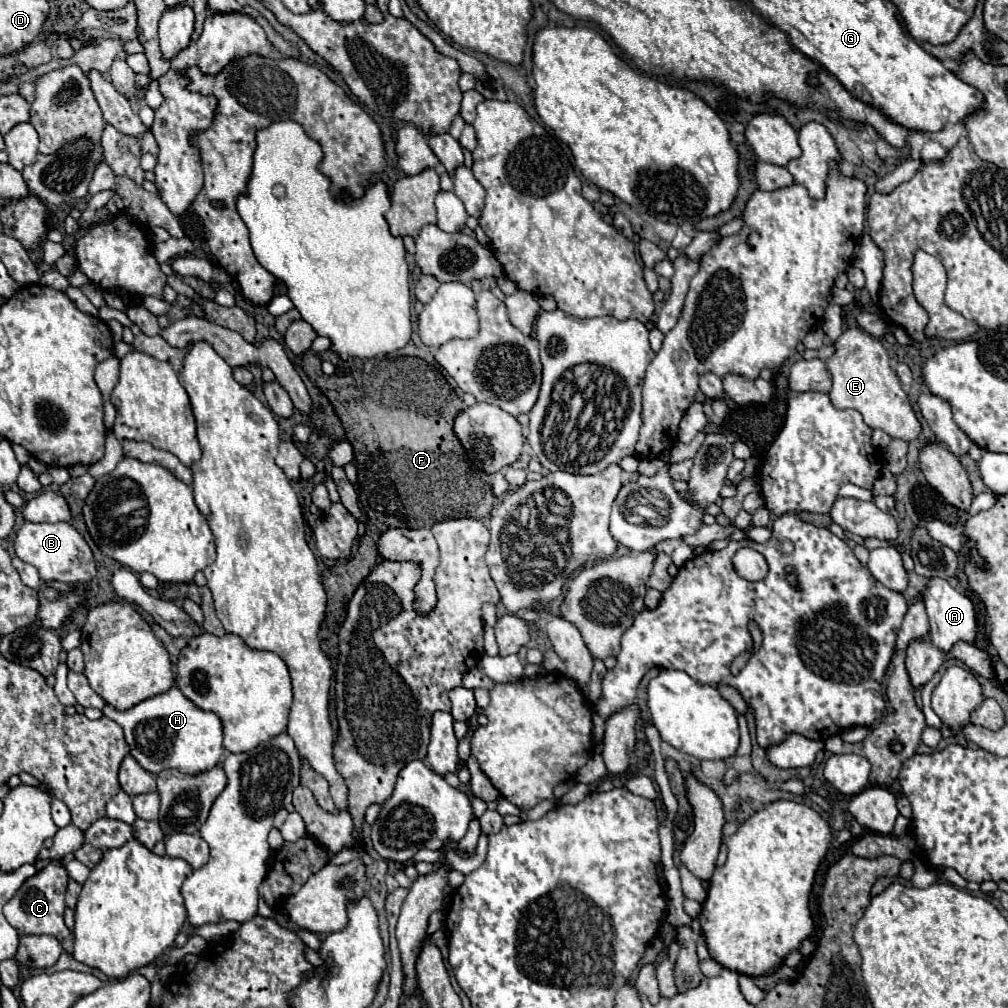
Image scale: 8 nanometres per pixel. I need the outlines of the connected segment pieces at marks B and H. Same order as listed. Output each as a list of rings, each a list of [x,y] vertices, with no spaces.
[[[25,521],[15,537],[15,553],[21,561],[37,567],[43,581],[61,581],[69,585],[87,583],[95,577],[95,557],[79,535],[79,531],[69,523],[31,523]]]
[[[173,685],[167,693],[161,693],[155,699],[145,699],[127,711],[115,711],[109,705],[105,705],[101,711],[105,717],[117,721],[123,727],[131,755],[143,769],[153,775],[171,767],[179,769],[181,773],[195,775],[221,763],[225,755],[225,749],[221,745],[223,725],[219,721],[219,715],[199,709],[195,703],[183,697],[177,685]]]

